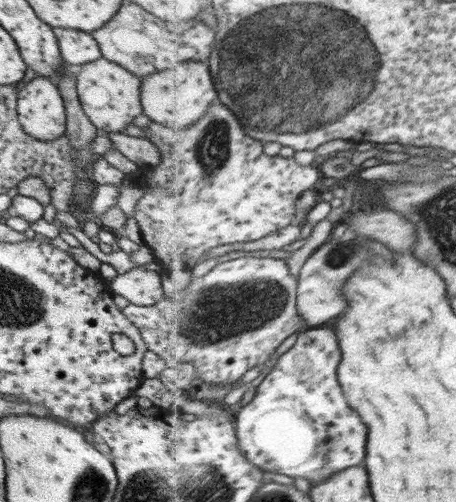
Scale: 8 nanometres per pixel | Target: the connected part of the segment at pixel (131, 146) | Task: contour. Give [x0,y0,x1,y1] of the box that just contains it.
[97,131,159,166]

